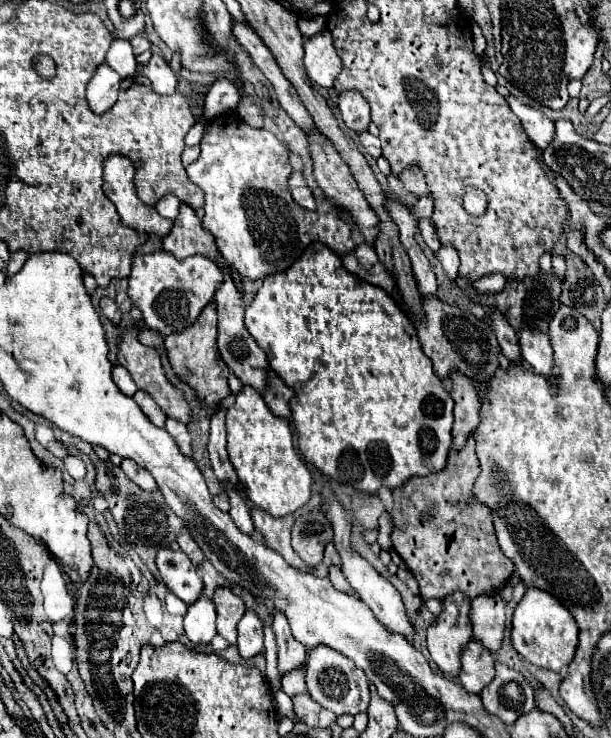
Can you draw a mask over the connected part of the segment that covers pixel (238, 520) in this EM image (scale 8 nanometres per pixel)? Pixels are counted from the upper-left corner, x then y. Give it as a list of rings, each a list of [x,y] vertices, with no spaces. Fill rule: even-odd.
[[[227,487],[227,495],[229,495],[229,501],[231,501],[229,515],[233,517],[235,525],[237,525],[243,533],[251,535],[251,533],[253,533],[253,521],[251,521],[251,517],[249,517],[249,507],[247,507],[243,495],[241,495],[235,487]]]

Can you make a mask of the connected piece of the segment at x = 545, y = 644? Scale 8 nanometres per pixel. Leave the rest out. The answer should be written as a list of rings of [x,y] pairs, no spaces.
[[[531,587],[515,607],[511,631],[513,647],[525,661],[537,667],[559,671],[561,667],[569,665],[577,649],[577,633],[579,629],[573,615],[547,591]]]

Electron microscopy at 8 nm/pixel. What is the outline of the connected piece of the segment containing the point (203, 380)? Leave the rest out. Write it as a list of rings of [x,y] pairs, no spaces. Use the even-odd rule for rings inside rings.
[[[215,303],[207,305],[201,311],[201,317],[197,317],[197,321],[189,329],[169,335],[165,339],[165,349],[167,349],[169,361],[173,365],[173,371],[193,387],[193,391],[205,405],[215,407],[215,405],[219,405],[221,399],[225,399],[231,393],[229,385],[227,385],[229,369],[221,361],[221,355],[217,353],[217,309],[215,309]]]

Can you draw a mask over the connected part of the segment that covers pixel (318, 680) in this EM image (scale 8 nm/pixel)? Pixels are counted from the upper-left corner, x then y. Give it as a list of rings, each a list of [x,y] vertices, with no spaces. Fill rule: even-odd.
[[[317,645],[315,649],[309,651],[309,657],[305,661],[305,673],[307,673],[309,695],[323,709],[333,711],[335,715],[343,715],[343,713],[357,715],[367,711],[369,681],[365,673],[361,673],[361,669],[357,669],[357,665],[353,665],[353,661],[349,661],[349,657],[345,657],[343,653],[337,653],[327,645]]]

